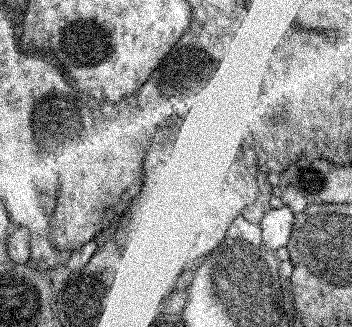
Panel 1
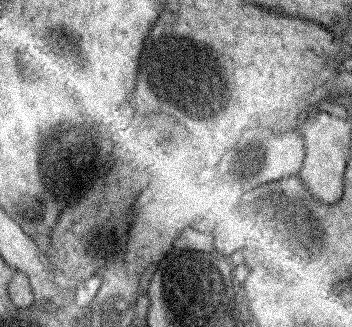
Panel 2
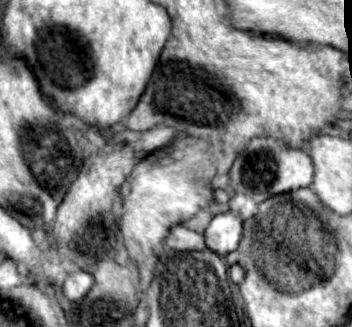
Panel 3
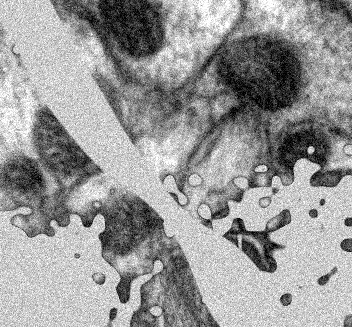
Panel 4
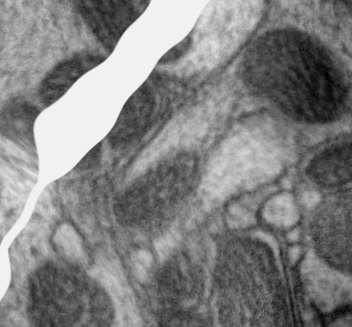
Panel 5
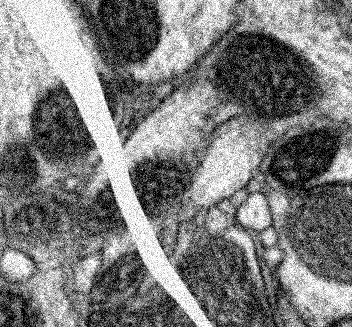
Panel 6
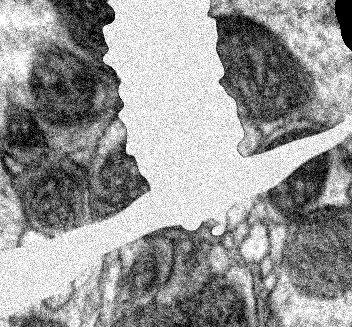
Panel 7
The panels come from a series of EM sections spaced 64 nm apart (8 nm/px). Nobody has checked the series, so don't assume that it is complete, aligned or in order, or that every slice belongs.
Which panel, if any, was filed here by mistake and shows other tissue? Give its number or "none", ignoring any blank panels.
none

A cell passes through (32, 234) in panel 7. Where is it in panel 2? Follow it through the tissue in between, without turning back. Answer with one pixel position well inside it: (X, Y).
(21, 294)

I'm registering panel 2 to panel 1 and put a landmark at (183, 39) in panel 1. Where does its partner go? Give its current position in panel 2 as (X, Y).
(152, 31)

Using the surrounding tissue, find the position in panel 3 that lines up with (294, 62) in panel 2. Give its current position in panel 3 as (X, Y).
(296, 82)

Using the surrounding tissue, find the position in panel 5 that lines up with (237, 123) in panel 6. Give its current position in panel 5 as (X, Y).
(271, 116)

